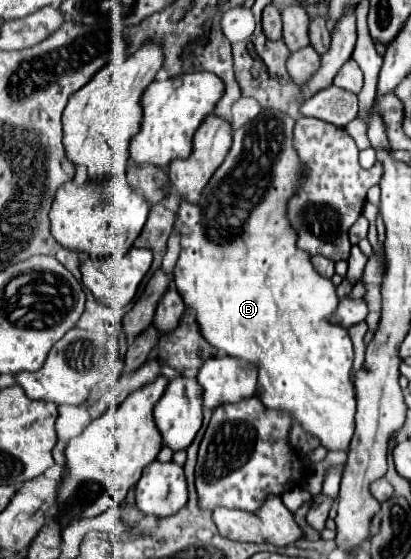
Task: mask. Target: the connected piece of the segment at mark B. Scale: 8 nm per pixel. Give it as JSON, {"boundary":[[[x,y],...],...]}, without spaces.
{"boundary":[[[263,109],[253,121],[249,121],[245,127],[241,127],[235,135],[233,135],[233,147],[229,151],[229,155],[225,157],[223,165],[215,171],[215,175],[211,177],[209,185],[205,187],[201,201],[197,205],[191,203],[181,203],[177,217],[185,223],[185,231],[181,235],[181,255],[177,259],[175,265],[175,285],[179,295],[183,297],[185,305],[189,309],[195,311],[197,317],[197,325],[201,335],[221,353],[227,353],[229,357],[241,359],[249,365],[253,365],[257,369],[257,391],[255,397],[261,399],[261,403],[267,409],[279,409],[283,413],[289,413],[289,417],[293,419],[293,423],[299,423],[303,427],[303,431],[315,439],[319,439],[319,443],[329,449],[329,451],[349,451],[351,445],[351,437],[353,437],[353,415],[355,415],[355,387],[351,381],[351,369],[353,369],[353,343],[351,337],[347,333],[345,327],[341,325],[331,325],[327,319],[331,317],[331,313],[335,311],[339,297],[335,293],[335,285],[331,279],[321,277],[311,261],[309,261],[309,253],[303,253],[301,249],[297,249],[297,233],[293,233],[289,221],[285,219],[285,205],[289,201],[289,197],[295,193],[295,189],[299,187],[299,159],[297,153],[293,149],[293,125],[295,121],[291,117],[287,117],[283,111],[269,111]]]}

